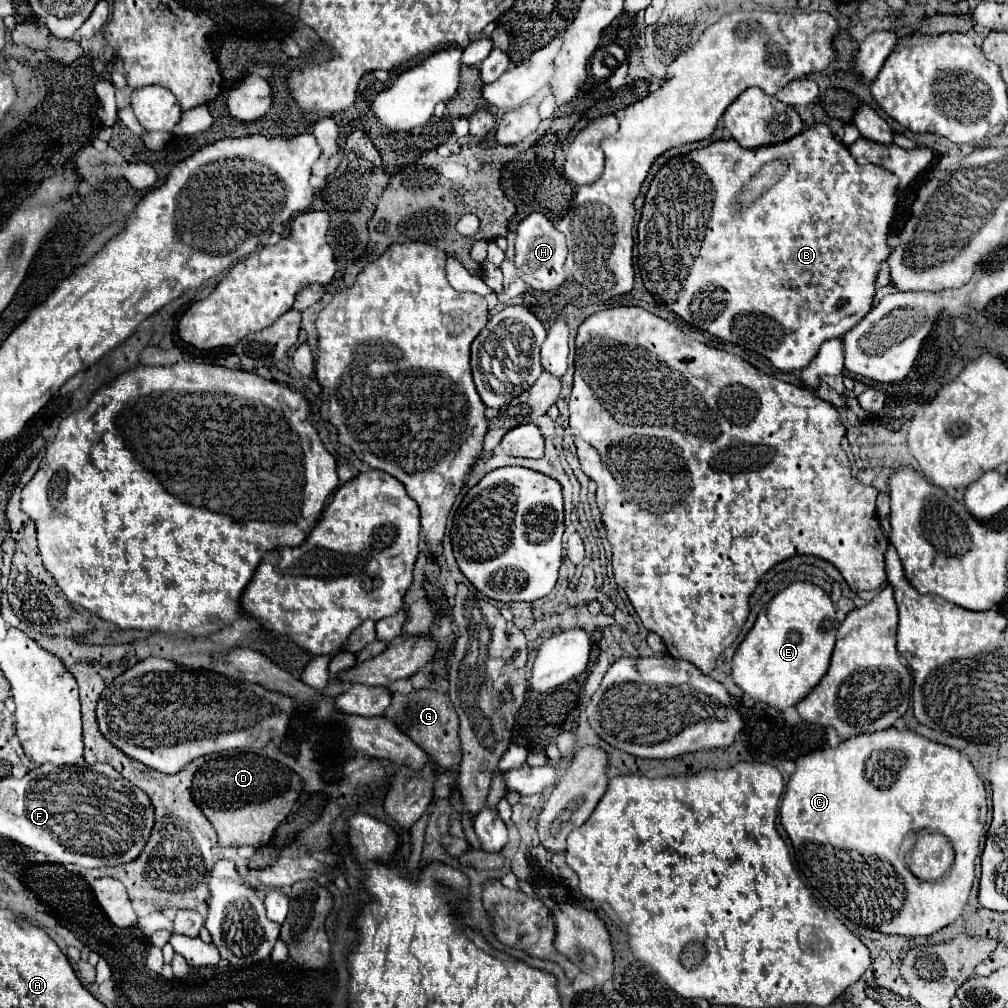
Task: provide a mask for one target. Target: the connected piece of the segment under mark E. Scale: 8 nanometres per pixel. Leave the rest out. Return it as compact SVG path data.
M792 583L761 612L732 659L734 683L754 701L776 709L794 707L826 675L836 641L836 607L812 583Z

